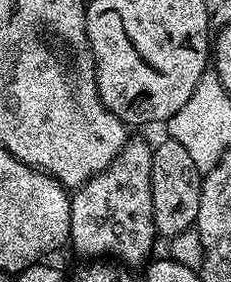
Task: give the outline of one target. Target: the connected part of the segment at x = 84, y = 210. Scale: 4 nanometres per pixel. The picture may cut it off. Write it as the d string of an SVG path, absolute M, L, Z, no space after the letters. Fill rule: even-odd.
M131 138L123 148L122 154L108 169L90 179L85 186L77 188L70 195L69 242L72 247L74 243L76 250L87 251L90 255L96 254L97 251L103 251L106 254L103 256L113 257L126 265L138 265L151 258L150 250L154 247L154 239L156 240L154 214L152 213L153 156L151 144L146 144L142 139Z

